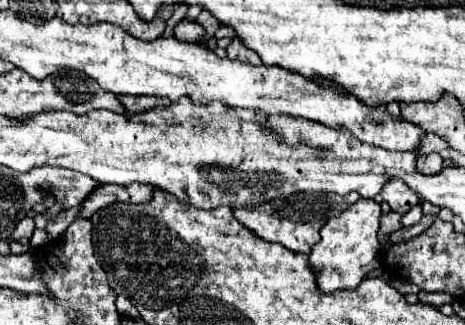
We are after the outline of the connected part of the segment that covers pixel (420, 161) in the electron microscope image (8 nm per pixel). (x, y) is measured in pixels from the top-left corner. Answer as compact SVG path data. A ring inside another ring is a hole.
M429 153L429 155L419 155L417 157L417 169L423 175L435 175L443 169L443 159L439 153Z

